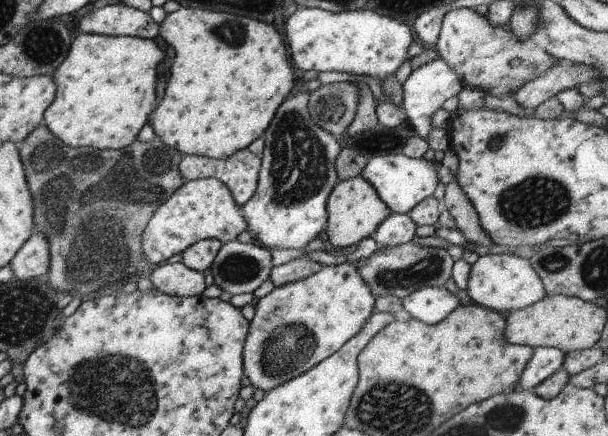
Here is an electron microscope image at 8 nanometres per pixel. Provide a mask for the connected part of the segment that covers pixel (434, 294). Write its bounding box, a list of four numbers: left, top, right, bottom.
[400,286,459,325]

